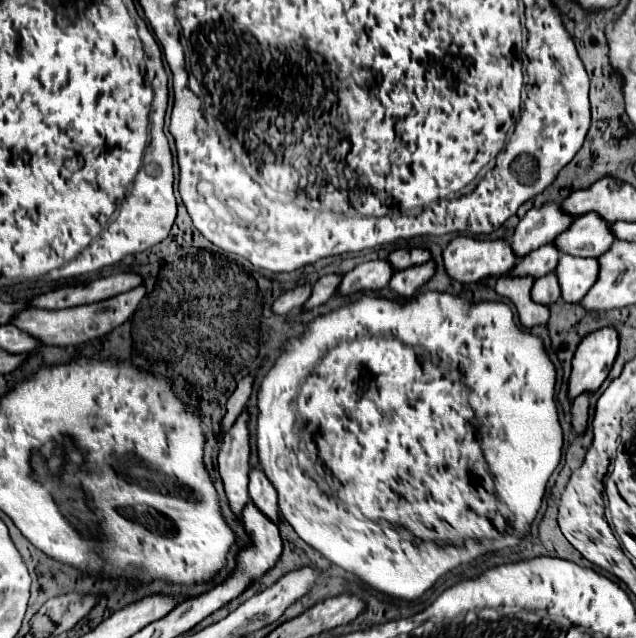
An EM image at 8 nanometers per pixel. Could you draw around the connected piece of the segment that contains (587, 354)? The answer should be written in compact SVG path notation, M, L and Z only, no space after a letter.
M612 326L594 330L582 338L572 360L570 398L576 398L586 390L594 392L600 388L614 364L618 344L618 332Z

